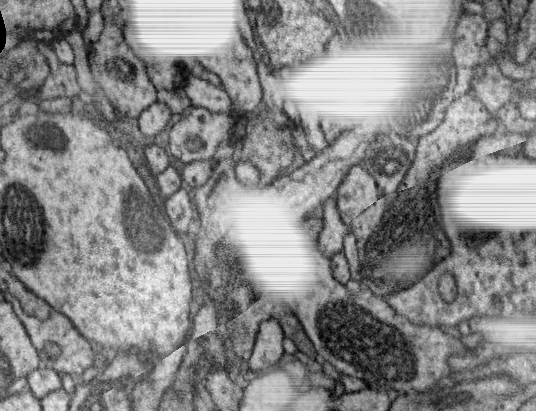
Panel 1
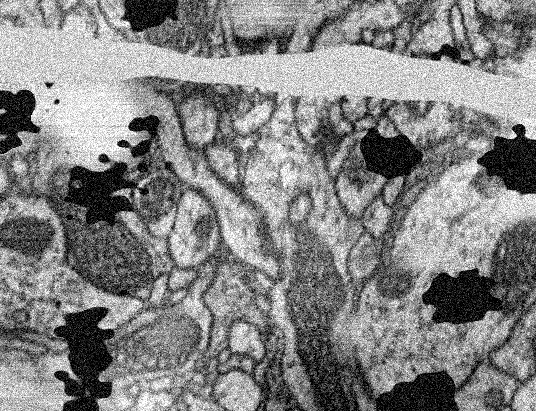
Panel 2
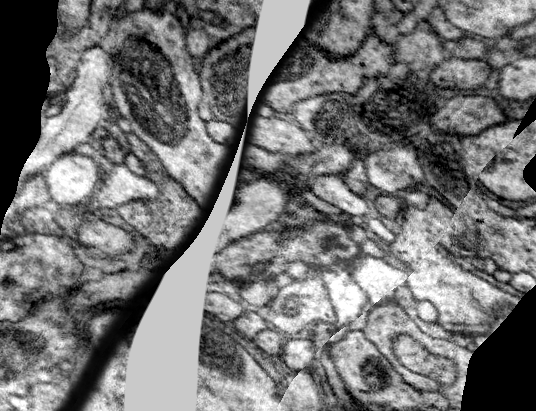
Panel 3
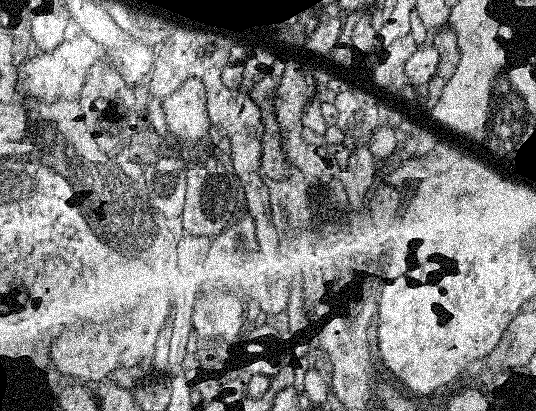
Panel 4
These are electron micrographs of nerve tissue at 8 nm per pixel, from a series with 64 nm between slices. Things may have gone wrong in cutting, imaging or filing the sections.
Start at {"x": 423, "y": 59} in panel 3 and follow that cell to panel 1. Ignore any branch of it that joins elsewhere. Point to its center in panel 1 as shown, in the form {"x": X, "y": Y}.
{"x": 494, "y": 91}

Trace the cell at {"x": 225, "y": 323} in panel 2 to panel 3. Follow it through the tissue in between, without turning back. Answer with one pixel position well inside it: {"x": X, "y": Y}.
{"x": 167, "y": 222}

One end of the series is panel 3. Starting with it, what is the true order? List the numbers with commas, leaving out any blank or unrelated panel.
3, 1, 2, 4

